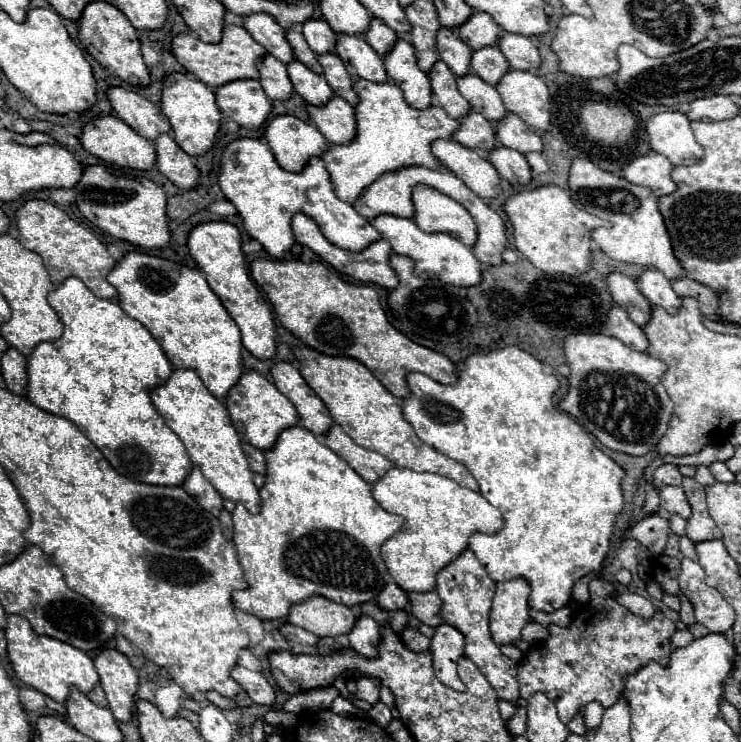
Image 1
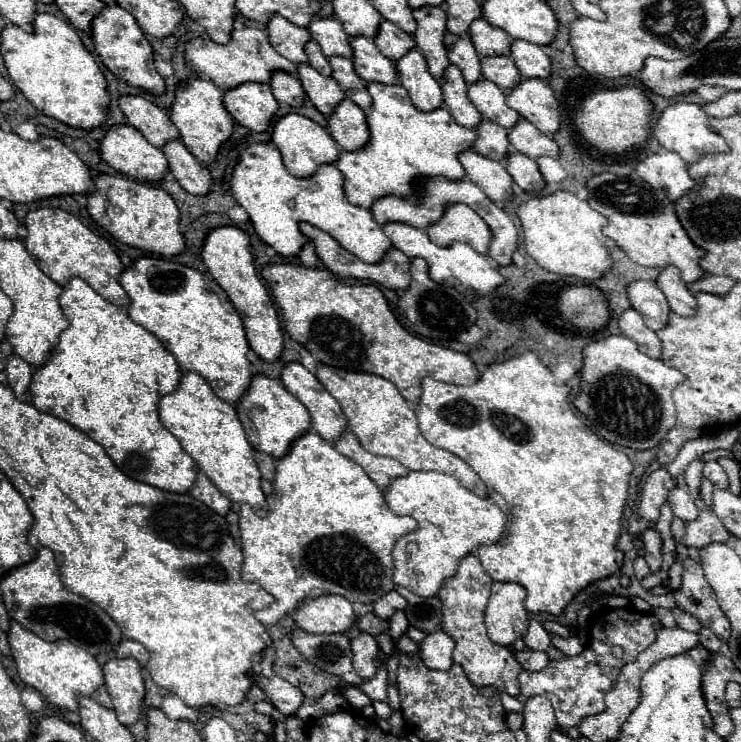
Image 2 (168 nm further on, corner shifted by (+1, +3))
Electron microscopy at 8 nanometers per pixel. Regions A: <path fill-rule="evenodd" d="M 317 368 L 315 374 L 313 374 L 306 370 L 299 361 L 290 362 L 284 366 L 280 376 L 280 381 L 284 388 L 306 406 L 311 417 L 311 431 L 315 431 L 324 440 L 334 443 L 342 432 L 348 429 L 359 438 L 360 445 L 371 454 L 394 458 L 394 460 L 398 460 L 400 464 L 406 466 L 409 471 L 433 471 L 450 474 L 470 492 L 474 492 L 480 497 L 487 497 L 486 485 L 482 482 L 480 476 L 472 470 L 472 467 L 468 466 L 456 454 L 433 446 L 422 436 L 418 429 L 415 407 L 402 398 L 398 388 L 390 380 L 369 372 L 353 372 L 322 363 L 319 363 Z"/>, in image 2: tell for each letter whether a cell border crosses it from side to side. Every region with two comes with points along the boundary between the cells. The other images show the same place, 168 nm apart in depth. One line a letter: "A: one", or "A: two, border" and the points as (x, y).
A: two, border (315, 374), (317, 381), (343, 411), (347, 428)

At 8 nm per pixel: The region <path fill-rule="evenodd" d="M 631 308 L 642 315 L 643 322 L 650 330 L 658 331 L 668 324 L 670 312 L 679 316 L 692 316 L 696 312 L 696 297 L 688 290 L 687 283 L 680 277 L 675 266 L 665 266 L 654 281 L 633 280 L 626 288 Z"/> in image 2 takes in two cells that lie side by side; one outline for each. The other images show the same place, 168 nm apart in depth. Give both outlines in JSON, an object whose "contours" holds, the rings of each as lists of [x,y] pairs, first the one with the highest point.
{"contours":[[[[665,266],[660,270],[654,283],[660,290],[670,306],[670,311],[679,316],[692,316],[696,312],[696,297],[688,290],[687,283],[680,277],[680,272],[675,266]]],[[[633,280],[626,288],[631,308],[642,315],[650,330],[658,331],[668,324],[670,306],[654,281]]]]}

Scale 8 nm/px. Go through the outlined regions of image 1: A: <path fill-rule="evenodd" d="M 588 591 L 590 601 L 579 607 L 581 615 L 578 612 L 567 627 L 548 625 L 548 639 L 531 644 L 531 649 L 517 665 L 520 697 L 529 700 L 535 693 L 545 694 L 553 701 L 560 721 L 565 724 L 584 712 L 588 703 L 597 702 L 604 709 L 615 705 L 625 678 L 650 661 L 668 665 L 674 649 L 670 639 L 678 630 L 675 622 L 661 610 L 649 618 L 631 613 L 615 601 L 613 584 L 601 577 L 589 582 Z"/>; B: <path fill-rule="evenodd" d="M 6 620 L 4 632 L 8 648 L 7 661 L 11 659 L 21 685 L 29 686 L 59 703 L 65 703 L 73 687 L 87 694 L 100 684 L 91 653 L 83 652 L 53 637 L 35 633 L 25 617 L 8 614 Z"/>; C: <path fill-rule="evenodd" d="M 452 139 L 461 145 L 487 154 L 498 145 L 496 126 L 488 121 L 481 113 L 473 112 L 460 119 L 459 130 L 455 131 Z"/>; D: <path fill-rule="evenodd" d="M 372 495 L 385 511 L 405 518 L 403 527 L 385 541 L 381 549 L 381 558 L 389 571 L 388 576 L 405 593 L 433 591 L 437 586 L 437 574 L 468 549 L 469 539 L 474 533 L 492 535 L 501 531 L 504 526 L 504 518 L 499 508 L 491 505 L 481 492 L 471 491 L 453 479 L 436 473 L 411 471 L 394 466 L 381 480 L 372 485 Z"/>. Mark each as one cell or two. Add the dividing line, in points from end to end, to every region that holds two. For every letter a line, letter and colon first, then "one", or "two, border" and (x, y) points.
A: one
B: one
C: one
D: one

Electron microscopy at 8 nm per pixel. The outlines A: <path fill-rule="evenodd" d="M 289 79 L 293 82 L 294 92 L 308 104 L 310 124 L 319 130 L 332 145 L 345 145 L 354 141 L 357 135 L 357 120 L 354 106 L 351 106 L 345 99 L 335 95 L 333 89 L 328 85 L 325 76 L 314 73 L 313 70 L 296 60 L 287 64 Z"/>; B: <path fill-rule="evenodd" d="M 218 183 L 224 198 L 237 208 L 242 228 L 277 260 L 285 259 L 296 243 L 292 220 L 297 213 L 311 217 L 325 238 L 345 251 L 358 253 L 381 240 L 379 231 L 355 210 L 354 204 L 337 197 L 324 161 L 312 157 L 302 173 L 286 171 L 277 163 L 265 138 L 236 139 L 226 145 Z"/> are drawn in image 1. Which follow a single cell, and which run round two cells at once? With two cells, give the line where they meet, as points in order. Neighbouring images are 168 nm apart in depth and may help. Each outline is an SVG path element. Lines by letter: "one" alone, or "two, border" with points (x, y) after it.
A: two, border (334, 94), (324, 104), (318, 106), (308, 105)
B: one

